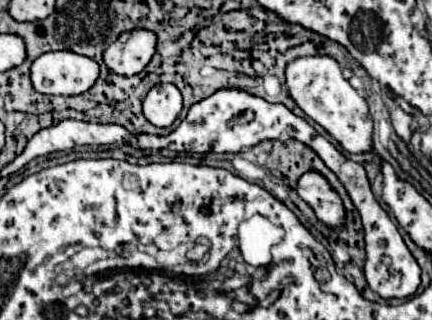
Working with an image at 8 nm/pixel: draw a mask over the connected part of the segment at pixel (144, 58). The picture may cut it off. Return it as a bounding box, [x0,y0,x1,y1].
[105,29,157,77]

